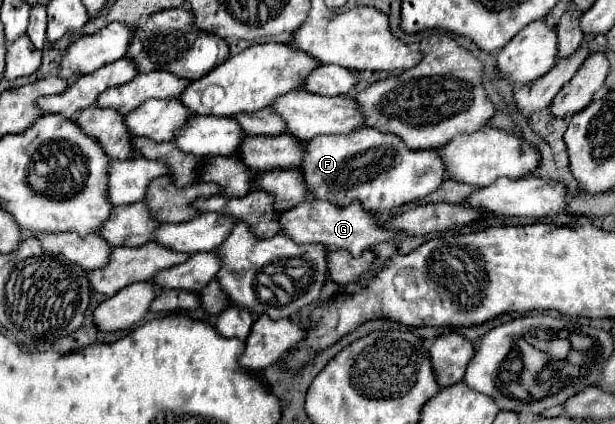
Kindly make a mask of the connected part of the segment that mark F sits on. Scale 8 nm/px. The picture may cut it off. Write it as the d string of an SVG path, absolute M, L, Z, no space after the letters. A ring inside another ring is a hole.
M375 128L357 130L357 134L347 136L329 134L309 140L301 170L313 198L329 200L339 206L359 200L369 212L391 210L407 202L421 200L449 180L445 160L437 148L411 150L397 134Z

